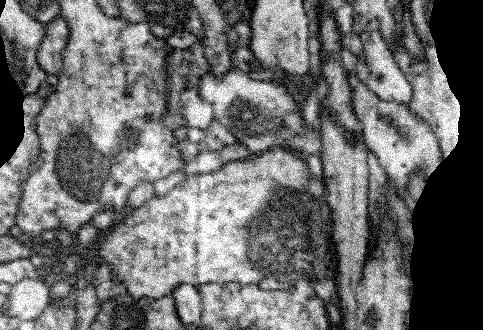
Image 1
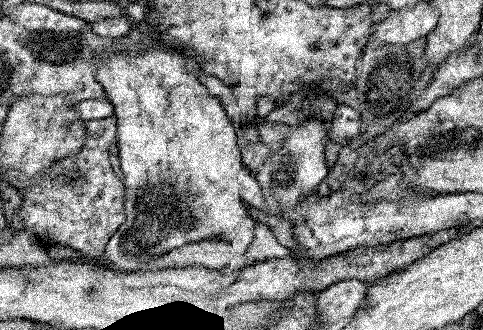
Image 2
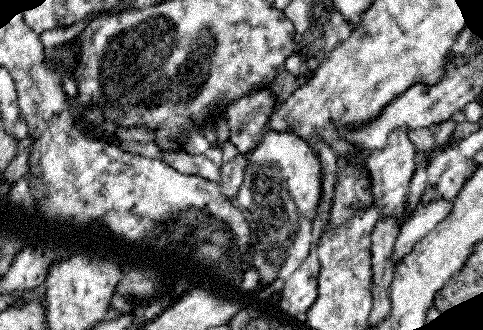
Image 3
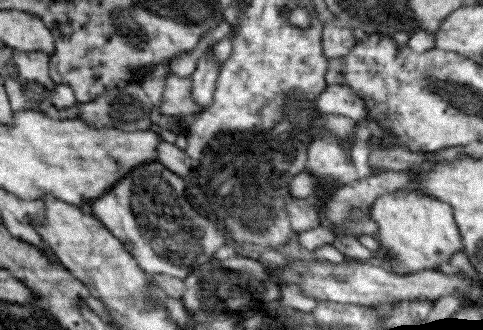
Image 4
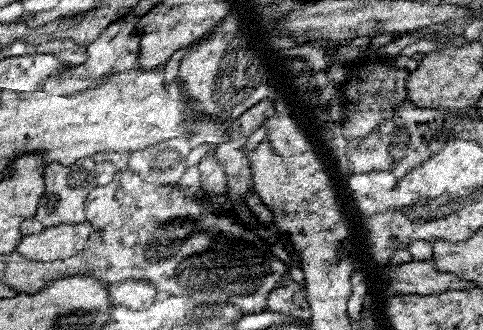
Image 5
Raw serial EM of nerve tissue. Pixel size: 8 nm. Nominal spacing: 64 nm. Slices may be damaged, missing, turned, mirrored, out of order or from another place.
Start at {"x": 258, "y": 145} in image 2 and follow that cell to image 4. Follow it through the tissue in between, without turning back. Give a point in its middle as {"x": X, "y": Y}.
{"x": 178, "y": 162}

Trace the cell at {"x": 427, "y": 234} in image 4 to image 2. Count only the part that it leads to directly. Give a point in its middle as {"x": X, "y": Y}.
{"x": 37, "y": 129}

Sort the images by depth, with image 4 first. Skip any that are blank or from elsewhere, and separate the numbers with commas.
4, 5, 3, 1, 2

